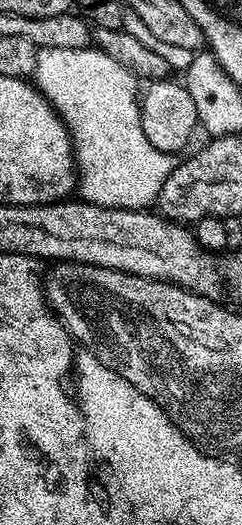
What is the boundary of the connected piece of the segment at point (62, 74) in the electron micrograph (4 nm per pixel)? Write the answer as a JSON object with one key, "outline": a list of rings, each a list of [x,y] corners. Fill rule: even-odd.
{"outline":[[[86,46],[40,49],[33,78],[38,89],[58,111],[67,126],[77,126],[80,145],[80,157],[77,162],[81,167],[81,180],[85,182],[82,195],[86,201],[117,210],[150,207],[147,205],[150,202],[152,205],[158,199],[165,180],[177,165],[177,158],[174,154],[161,152],[146,139],[144,129],[141,128],[139,110],[141,86],[135,75],[121,68],[121,64],[117,64],[117,60],[113,60],[113,56],[109,56],[104,50]]]}

